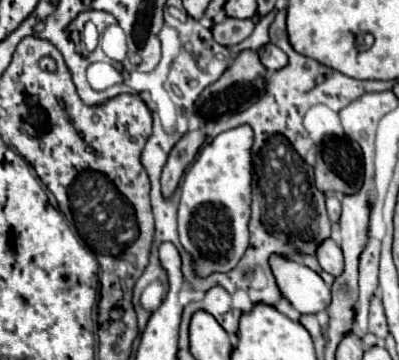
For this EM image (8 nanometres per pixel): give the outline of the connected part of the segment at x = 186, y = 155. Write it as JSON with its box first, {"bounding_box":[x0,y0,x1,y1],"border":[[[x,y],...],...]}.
{"bounding_box":[161,130,207,198],"border":[[[193,130],[193,132],[187,132],[173,146],[173,150],[169,152],[169,158],[163,166],[163,174],[161,174],[161,190],[163,190],[165,198],[169,198],[175,192],[185,168],[195,158],[195,154],[199,152],[199,148],[203,146],[205,140],[207,140],[207,134],[203,130]]]}

